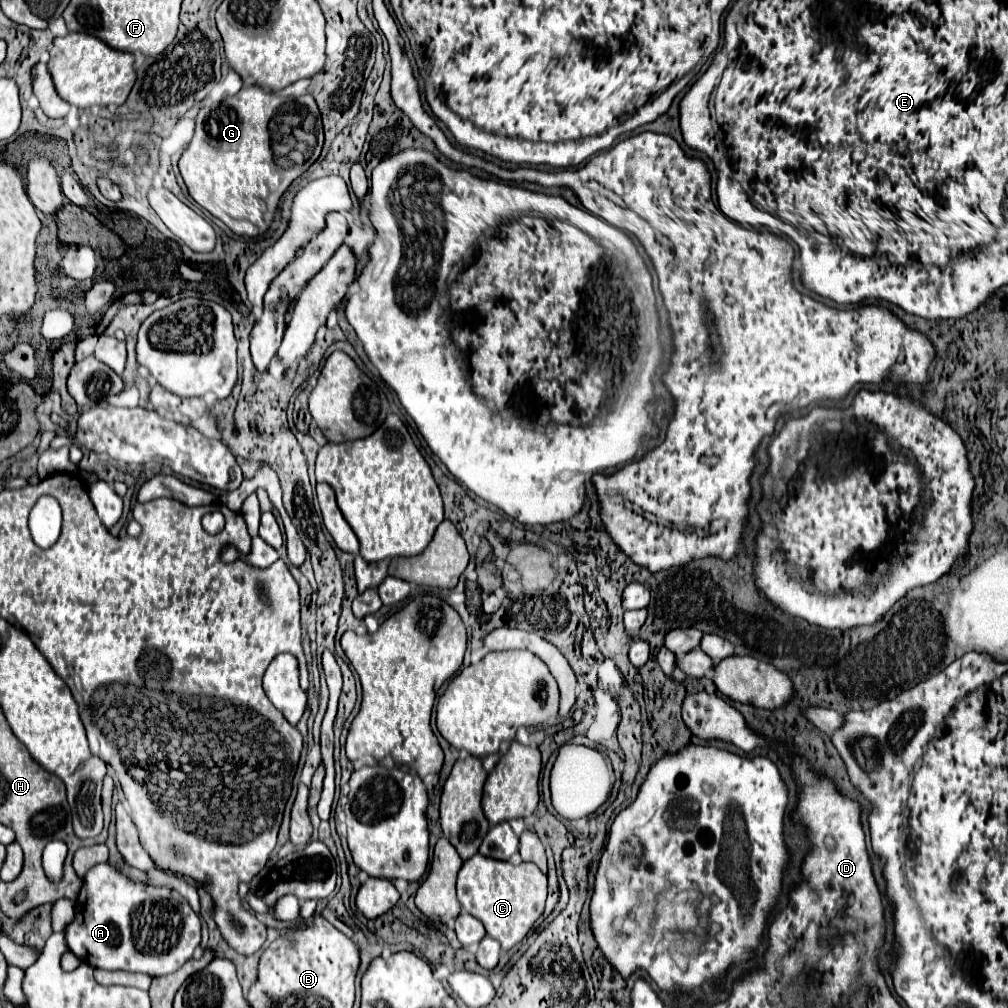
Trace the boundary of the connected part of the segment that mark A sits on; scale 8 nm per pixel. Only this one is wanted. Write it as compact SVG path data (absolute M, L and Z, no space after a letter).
M98 863L94 865L86 877L82 891L76 899L76 917L64 929L68 949L80 957L80 961L92 965L94 969L106 971L132 971L146 973L150 977L160 977L174 973L188 959L192 959L194 949L200 945L200 917L192 911L188 901L180 897L174 889L168 887L152 887L148 883L138 883L126 877L114 865Z

